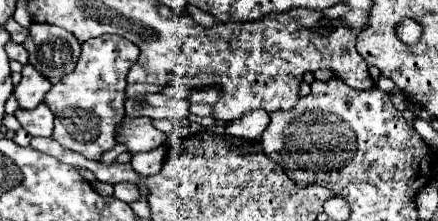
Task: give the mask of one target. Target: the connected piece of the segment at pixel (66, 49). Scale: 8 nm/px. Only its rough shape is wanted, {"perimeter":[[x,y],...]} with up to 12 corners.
{"perimeter":[[32,24],[24,48],[52,84],[80,56],[76,38],[58,26]]}

